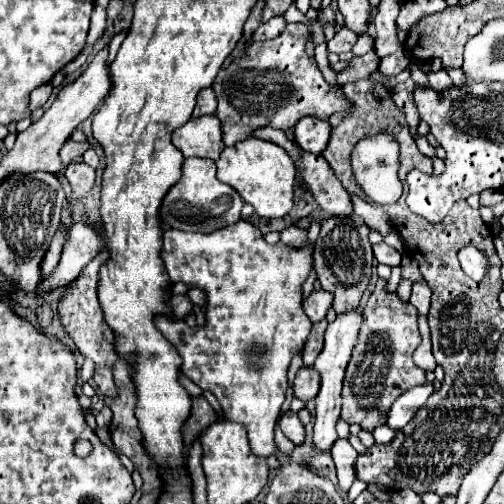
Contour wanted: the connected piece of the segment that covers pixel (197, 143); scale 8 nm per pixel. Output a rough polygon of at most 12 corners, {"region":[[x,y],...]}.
{"region":[[216,114],[192,116],[172,132],[184,158],[218,160],[224,150]]}

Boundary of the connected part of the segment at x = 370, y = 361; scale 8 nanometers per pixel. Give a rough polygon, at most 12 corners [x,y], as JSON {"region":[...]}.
{"region":[[388,292],[364,308],[340,416],[370,432],[426,382],[418,310]]}

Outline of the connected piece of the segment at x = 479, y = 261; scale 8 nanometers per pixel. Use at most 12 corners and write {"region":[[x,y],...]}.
{"region":[[476,246],[460,250],[460,264],[472,280],[488,274],[488,258]]}

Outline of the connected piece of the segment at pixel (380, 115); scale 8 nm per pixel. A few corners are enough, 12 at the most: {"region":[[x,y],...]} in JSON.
{"region":[[368,80],[344,84],[352,116],[334,113],[322,156],[350,195],[354,144],[376,132],[400,146],[398,176],[430,168],[390,92]]}

